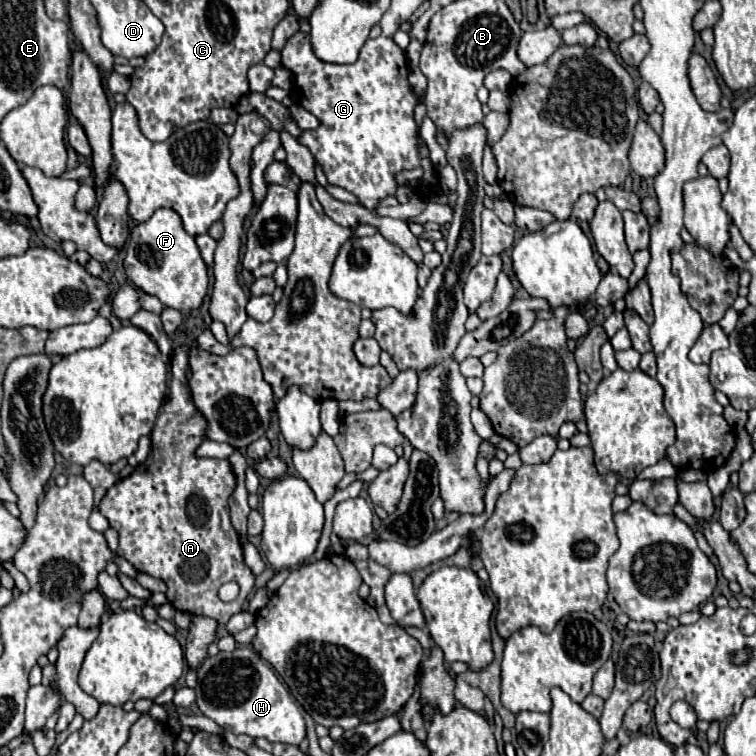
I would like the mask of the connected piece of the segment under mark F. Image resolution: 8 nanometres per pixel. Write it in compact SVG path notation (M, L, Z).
M157 209L149 221L139 223L131 231L123 265L125 265L127 277L133 281L133 285L137 285L139 289L143 289L149 295L155 295L165 307L177 309L179 313L191 313L191 311L199 309L203 303L203 297L207 295L207 289L209 289L209 271L199 253L199 247L197 247L195 239L183 229L181 217L173 209Z

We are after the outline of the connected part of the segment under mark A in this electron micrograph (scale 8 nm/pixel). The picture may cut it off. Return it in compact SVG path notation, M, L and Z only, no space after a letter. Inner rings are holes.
M179 331L179 333L175 335L175 339L173 339L173 353L171 353L171 379L169 379L167 401L163 403L163 407L161 407L161 411L159 411L159 419L157 419L157 423L155 423L155 427L153 427L153 431L151 431L151 453L149 453L149 457L145 459L145 463L141 463L139 467L135 467L135 471L133 471L129 477L117 481L117 483L105 493L103 501L99 503L99 511L109 519L109 525L119 531L119 549L117 549L117 555L123 557L123 559L127 559L137 571L147 573L147 575L151 575L151 577L157 577L157 579L165 581L167 587L169 587L169 603L171 603L175 609L179 609L179 611L191 611L191 613L199 613L199 615L207 615L207 617L217 619L219 623L227 623L229 617L233 617L235 613L239 613L239 611L243 609L243 605L245 605L249 593L253 591L255 577L253 577L251 569L243 563L243 549L241 549L241 543L239 543L239 535L237 535L237 531L233 529L233 525L231 525L231 521L229 521L229 503L227 503L227 501L229 501L231 493L235 491L235 473L231 473L231 463L229 463L227 459L205 459L205 457L197 457L197 455L195 455L197 447L207 439L207 437L205 437L205 433L207 433L207 419L203 417L203 413L199 413L199 409L195 409L195 403L191 401L191 389L189 389L189 385L187 385L187 381L189 381L189 377L191 377L191 367L189 367L189 361L187 361L187 353L189 353L193 341L195 341L195 339L193 339L187 331ZM227 581L237 581L239 587L241 587L241 593L239 593L239 597L237 597L237 603L221 603L221 599L217 597L219 587L221 587L223 583L227 583Z

